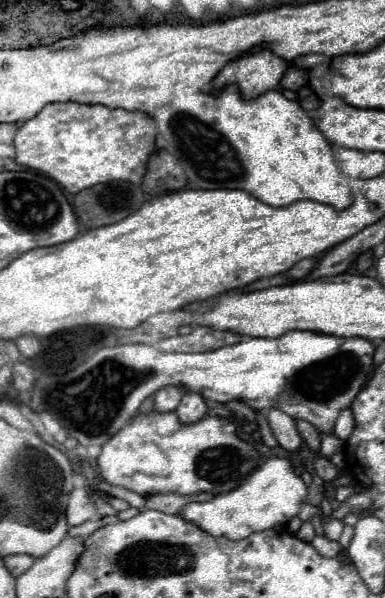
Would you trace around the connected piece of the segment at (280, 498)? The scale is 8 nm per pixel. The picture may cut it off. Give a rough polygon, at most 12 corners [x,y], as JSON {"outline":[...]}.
{"outline":[[291,458],[179,516],[241,540],[285,526],[307,496]]}

